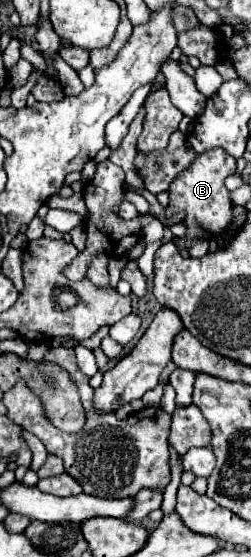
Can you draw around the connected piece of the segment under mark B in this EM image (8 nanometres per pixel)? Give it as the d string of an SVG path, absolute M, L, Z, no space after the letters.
M215 147L213 151L205 151L199 153L197 159L185 169L181 171L181 175L177 175L177 179L173 179L173 183L169 185L169 209L175 211L185 211L185 223L187 223L187 233L185 237L177 239L179 245L183 245L187 249L189 243L193 243L193 237L211 237L215 233L221 233L227 229L227 225L231 223L231 199L229 199L229 191L225 189L223 181L235 173L235 159L221 147Z

